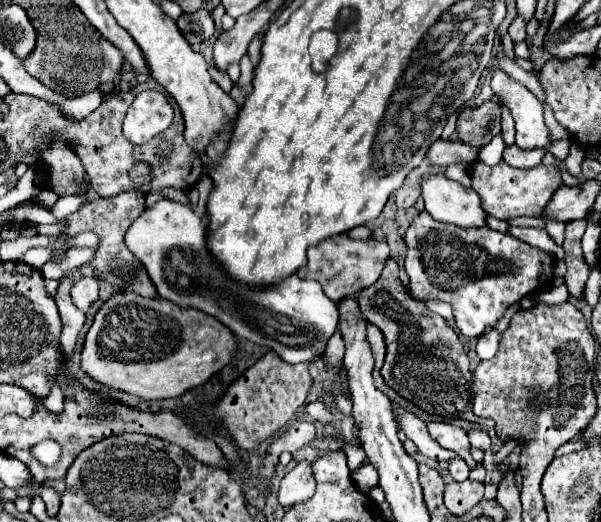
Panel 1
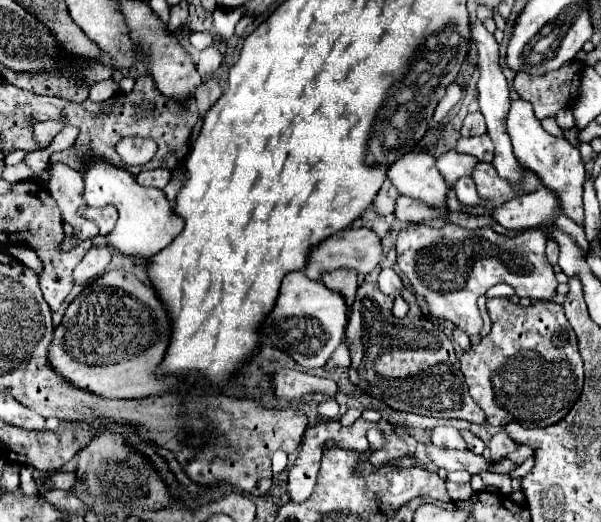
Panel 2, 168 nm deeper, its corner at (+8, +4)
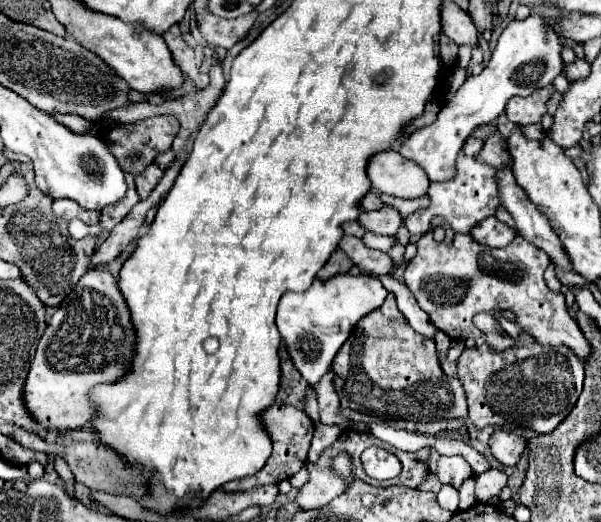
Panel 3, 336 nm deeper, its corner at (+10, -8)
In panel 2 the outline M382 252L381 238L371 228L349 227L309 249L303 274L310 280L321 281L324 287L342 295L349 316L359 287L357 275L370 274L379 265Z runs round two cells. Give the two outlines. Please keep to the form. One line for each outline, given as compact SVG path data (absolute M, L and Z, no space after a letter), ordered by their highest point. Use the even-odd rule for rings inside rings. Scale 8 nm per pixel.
M349 227L309 249L303 274L310 280L318 282L322 280L323 274L339 269L356 271L357 275L363 276L370 274L379 265L383 256L382 252L381 238L371 228L352 229L352 227Z
M339 269L327 272L327 274L323 274L321 282L324 284L324 287L342 295L344 303L346 303L347 315L349 316L355 300L357 288L359 287L357 284L356 271Z

